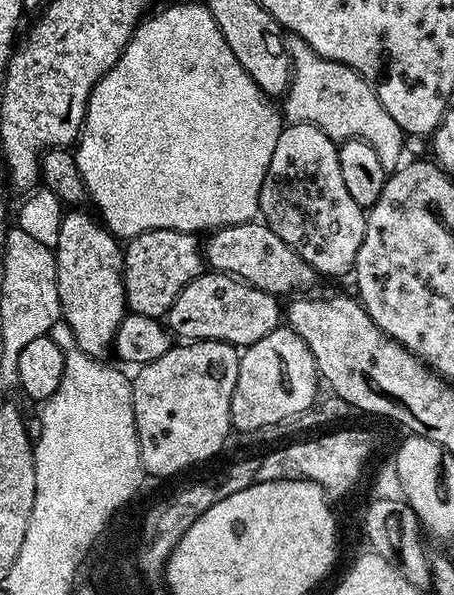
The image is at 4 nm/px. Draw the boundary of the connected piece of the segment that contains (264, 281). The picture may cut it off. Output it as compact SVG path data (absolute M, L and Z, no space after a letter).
M261 220L241 222L235 226L219 226L204 242L204 262L211 271L219 274L231 274L234 278L246 282L249 286L260 288L275 296L283 296L289 290L294 292L310 292L314 281L319 281L320 275L312 269L272 228L268 228Z

